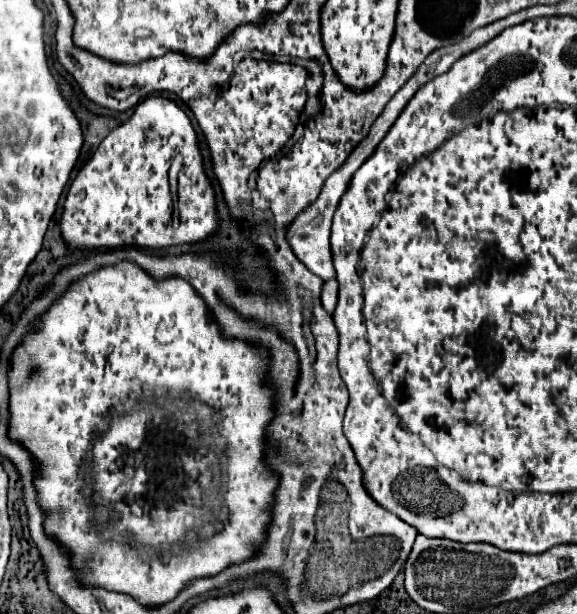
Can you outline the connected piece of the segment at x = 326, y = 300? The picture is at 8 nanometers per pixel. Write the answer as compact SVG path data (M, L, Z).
M326 280L322 286L322 294L320 294L320 302L322 308L332 314L332 308L336 306L336 280Z

